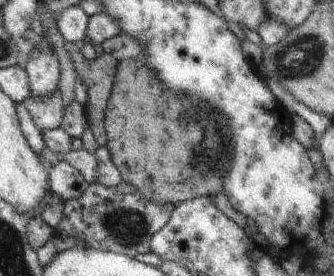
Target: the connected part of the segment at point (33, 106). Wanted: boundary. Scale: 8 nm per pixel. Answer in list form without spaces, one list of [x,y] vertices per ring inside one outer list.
[[[58,88],[46,97],[34,99],[29,96],[22,104],[30,112],[34,125],[41,133],[61,127],[67,115]]]

